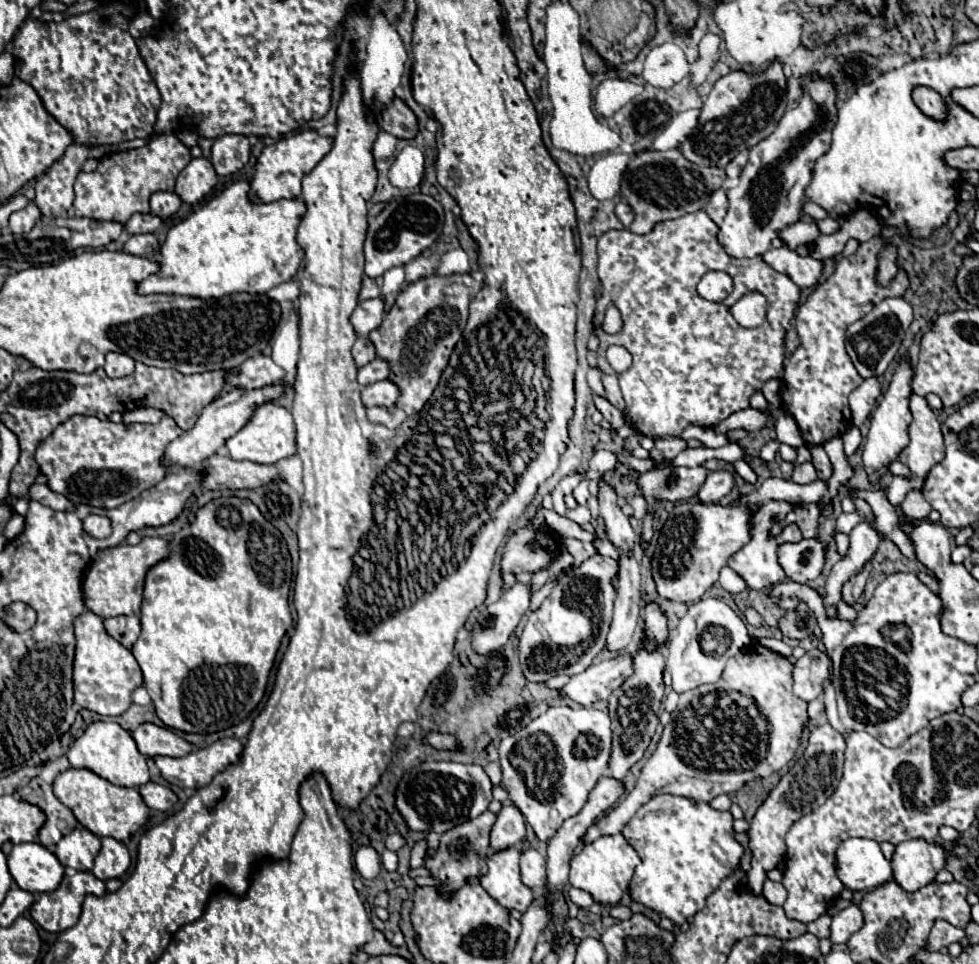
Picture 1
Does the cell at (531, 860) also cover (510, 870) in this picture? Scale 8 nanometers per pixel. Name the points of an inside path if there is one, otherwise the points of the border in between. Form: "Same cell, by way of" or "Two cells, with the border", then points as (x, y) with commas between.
Two cells, with the border (521, 852), (520, 869), (522, 883), (524, 883), (526, 887), (529, 887), (530, 889), (533, 889), (537, 892)

